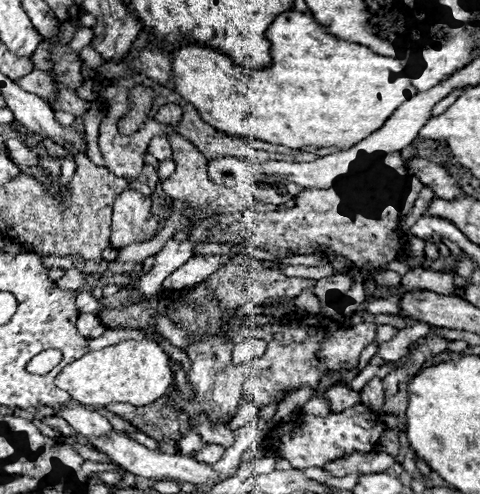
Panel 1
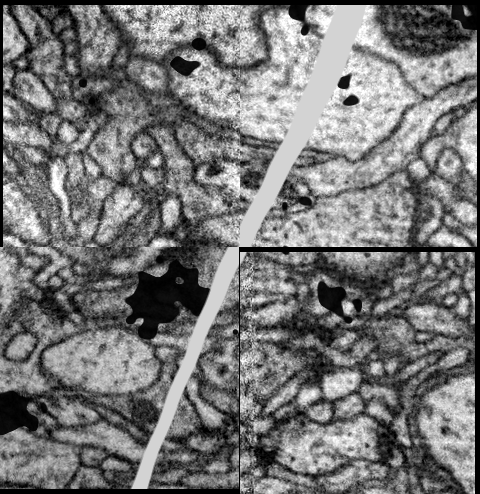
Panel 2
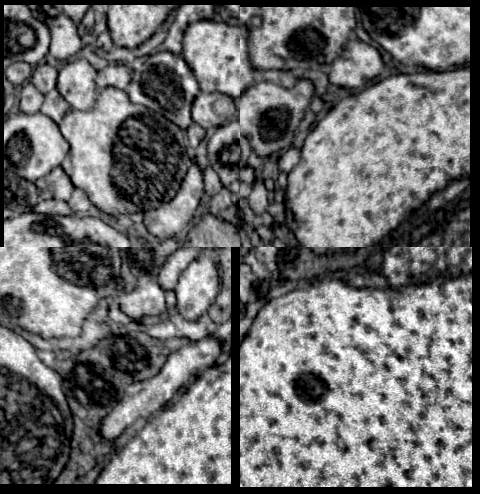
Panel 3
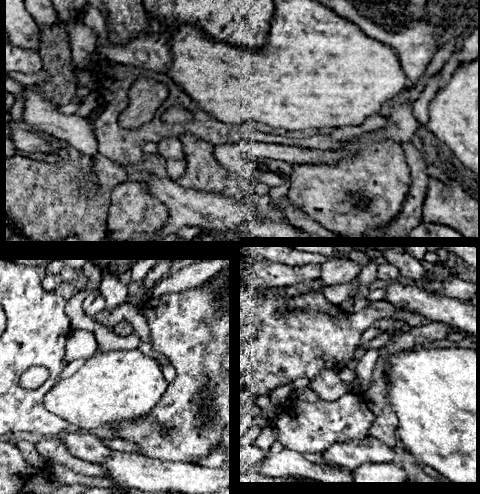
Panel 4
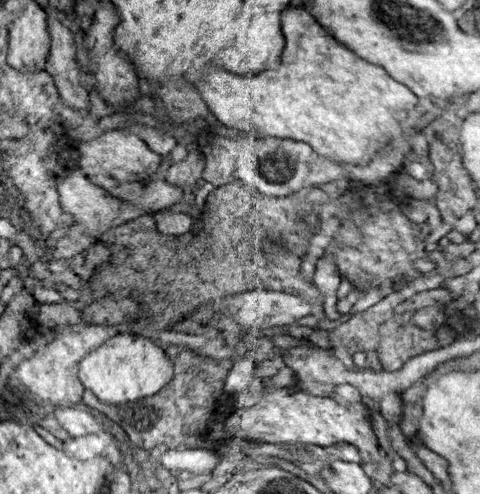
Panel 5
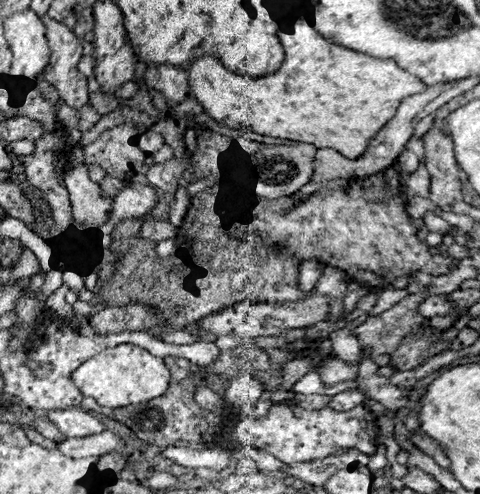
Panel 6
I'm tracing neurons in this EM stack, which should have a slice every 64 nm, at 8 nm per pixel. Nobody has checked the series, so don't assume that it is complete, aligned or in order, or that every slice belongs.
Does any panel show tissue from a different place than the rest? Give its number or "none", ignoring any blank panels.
3

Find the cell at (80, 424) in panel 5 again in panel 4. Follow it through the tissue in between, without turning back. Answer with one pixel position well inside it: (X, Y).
(86, 445)

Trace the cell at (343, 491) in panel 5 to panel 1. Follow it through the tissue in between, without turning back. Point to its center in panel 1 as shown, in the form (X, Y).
(375, 488)

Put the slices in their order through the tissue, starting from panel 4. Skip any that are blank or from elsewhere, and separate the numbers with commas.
4, 1, 2, 6, 5

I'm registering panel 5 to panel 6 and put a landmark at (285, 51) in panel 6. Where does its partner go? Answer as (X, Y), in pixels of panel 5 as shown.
(286, 38)

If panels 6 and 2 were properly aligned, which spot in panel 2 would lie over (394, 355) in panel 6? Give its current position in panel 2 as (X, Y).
(390, 367)

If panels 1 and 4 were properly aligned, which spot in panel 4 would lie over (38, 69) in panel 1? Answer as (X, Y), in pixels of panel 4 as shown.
(43, 67)

